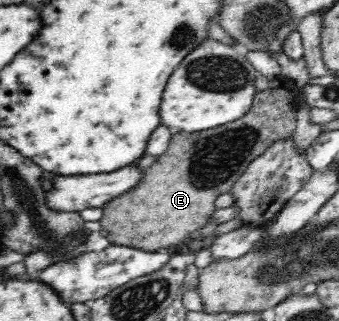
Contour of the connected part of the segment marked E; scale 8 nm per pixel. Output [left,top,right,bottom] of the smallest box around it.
[101,77,298,251]

